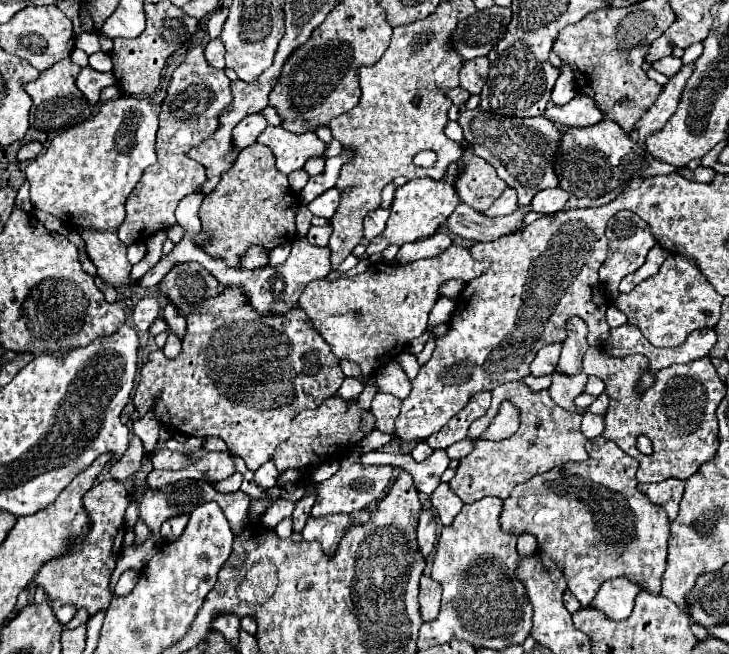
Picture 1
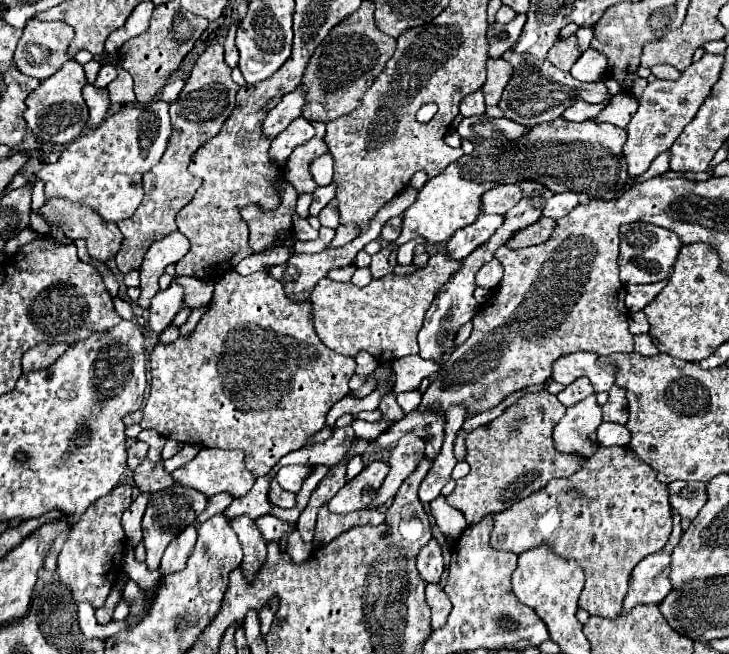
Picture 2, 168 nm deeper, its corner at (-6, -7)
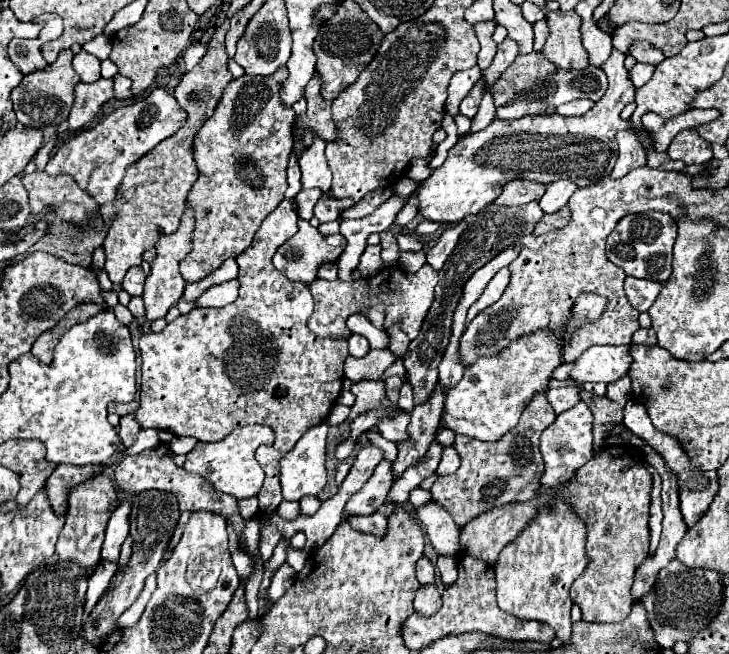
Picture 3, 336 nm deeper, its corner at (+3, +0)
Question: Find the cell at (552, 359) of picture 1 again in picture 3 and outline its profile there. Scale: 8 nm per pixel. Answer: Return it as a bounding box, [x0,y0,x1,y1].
[571,346,631,382]

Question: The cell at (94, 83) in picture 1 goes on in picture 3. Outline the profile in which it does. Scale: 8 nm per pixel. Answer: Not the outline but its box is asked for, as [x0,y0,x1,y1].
[69,78,113,130]

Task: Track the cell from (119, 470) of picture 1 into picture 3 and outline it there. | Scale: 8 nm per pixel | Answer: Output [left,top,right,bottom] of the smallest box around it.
[119,414,141,448]

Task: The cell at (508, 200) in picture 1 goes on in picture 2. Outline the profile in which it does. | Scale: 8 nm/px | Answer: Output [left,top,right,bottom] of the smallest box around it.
[446,215,502,261]

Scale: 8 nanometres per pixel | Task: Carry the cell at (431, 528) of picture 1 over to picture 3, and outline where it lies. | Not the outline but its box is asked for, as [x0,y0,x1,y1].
[417,556,435,584]

